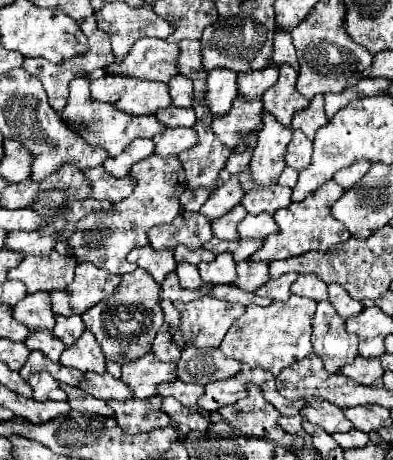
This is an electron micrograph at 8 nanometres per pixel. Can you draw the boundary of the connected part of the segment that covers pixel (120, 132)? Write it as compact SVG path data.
M80 77L76 81L70 83L70 95L68 95L68 105L60 111L60 119L80 137L84 137L84 141L88 145L96 145L102 149L108 149L108 155L118 155L120 151L124 151L134 139L138 137L146 137L152 139L158 133L164 133L164 125L160 125L160 121L156 121L154 115L128 115L122 113L120 109L116 109L110 103L102 103L90 97L90 89L88 89L88 79Z

